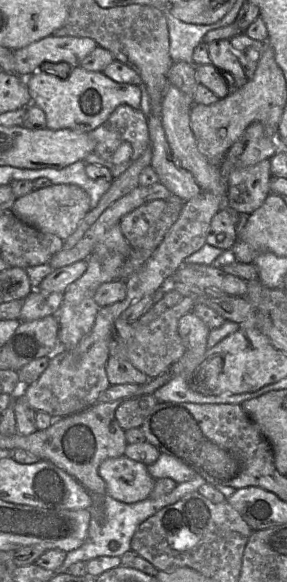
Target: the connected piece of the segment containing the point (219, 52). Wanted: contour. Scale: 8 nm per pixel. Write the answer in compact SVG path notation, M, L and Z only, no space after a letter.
M220 39L210 42L208 52L212 64L223 73L233 77L232 91L247 82L243 66L233 51L230 40Z

